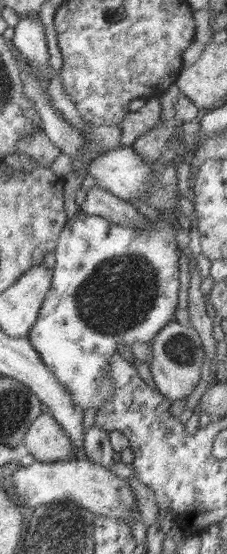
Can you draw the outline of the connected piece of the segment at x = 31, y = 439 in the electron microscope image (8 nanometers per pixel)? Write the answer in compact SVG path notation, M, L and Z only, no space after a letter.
M49 413L35 418L22 442L37 461L63 461L77 456L70 438Z

